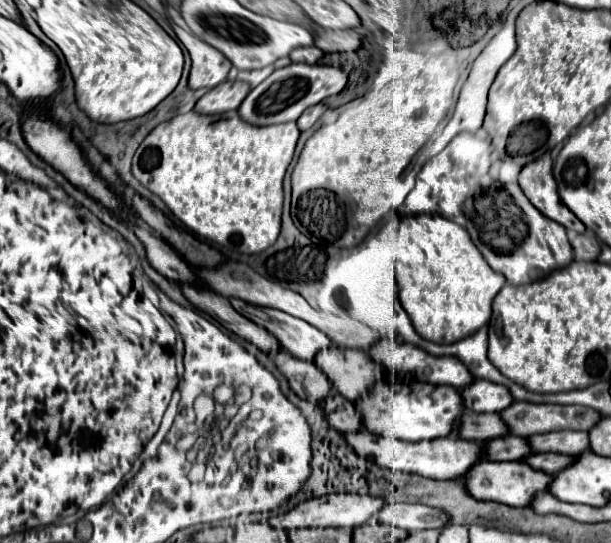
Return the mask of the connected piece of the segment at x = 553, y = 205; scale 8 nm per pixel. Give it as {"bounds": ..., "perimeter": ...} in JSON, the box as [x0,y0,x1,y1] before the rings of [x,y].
{"bounds":[519,153,585,233],"perimeter":[[[547,153],[521,169],[519,187],[543,215],[561,223],[565,229],[585,233],[585,225],[567,209],[557,193],[557,183],[553,179],[553,161]]]}

